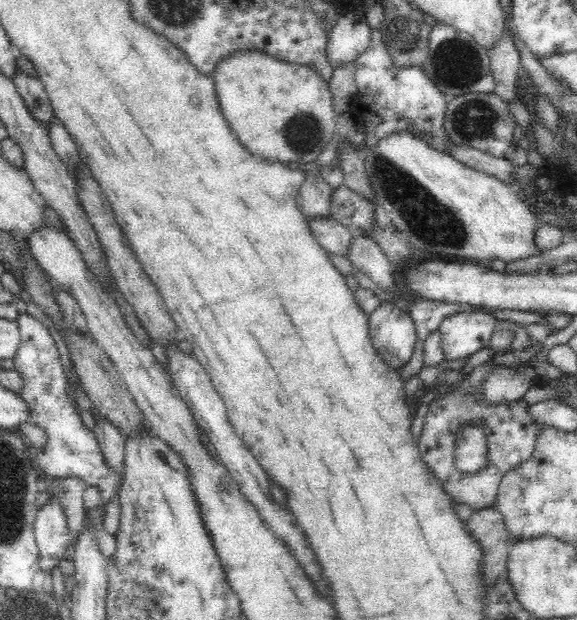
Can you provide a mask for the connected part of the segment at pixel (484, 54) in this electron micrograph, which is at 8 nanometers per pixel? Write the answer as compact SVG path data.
M436 22L429 33L428 57L421 65L424 73L436 84L445 95L446 101L452 101L457 95L474 92L477 94L494 91L494 77L489 64L489 51L472 38L444 22Z

